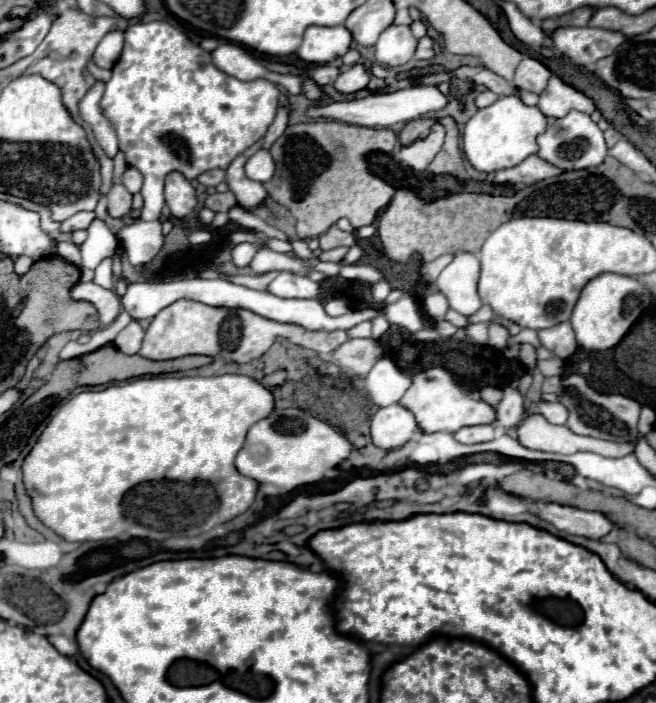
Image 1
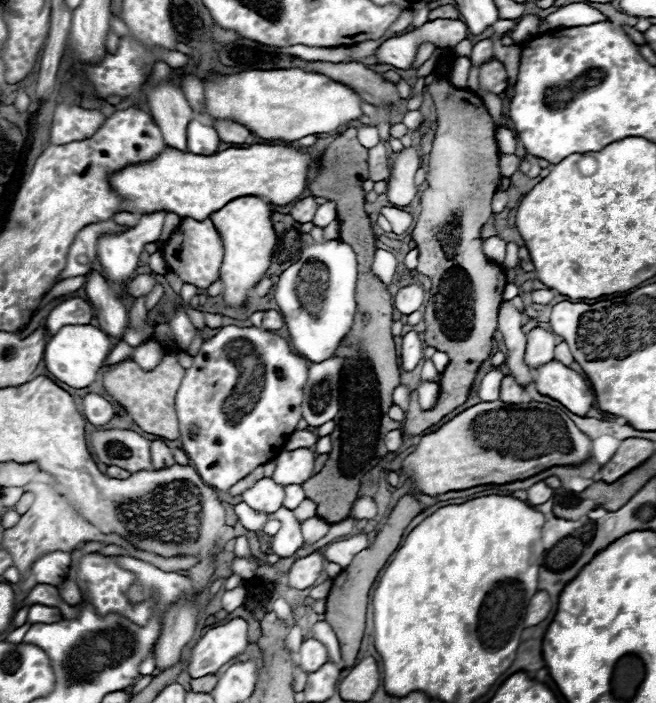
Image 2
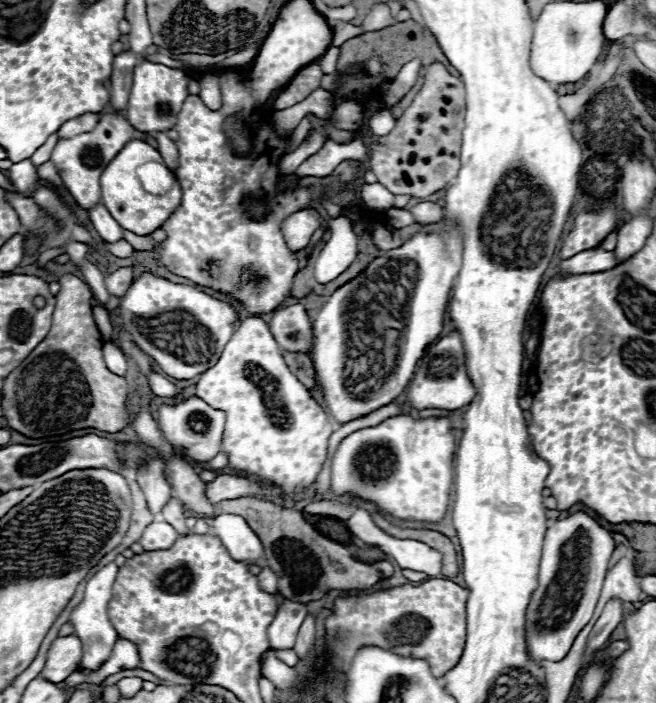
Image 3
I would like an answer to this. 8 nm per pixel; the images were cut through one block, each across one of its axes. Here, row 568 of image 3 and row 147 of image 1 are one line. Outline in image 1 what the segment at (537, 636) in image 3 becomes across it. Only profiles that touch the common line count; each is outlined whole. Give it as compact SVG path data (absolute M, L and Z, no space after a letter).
M572 110L562 120L556 120L556 124L552 128L548 128L544 134L540 134L538 136L538 146L540 146L538 156L542 160L546 160L548 164L564 170L564 172L598 166L598 164L602 164L602 160L608 154L604 134L598 128L598 124L588 114L578 112L578 110Z

